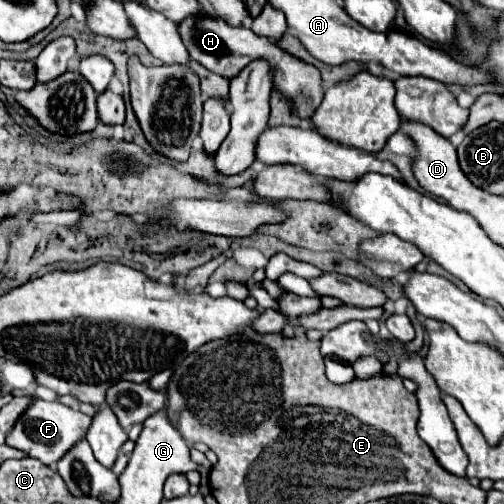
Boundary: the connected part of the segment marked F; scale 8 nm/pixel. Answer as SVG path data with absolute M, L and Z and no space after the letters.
M36 398L32 406L20 416L12 432L6 436L6 444L30 454L32 458L38 458L46 466L52 466L86 436L90 422L92 418L82 414L80 410L72 410L60 402L46 402L46 400Z

